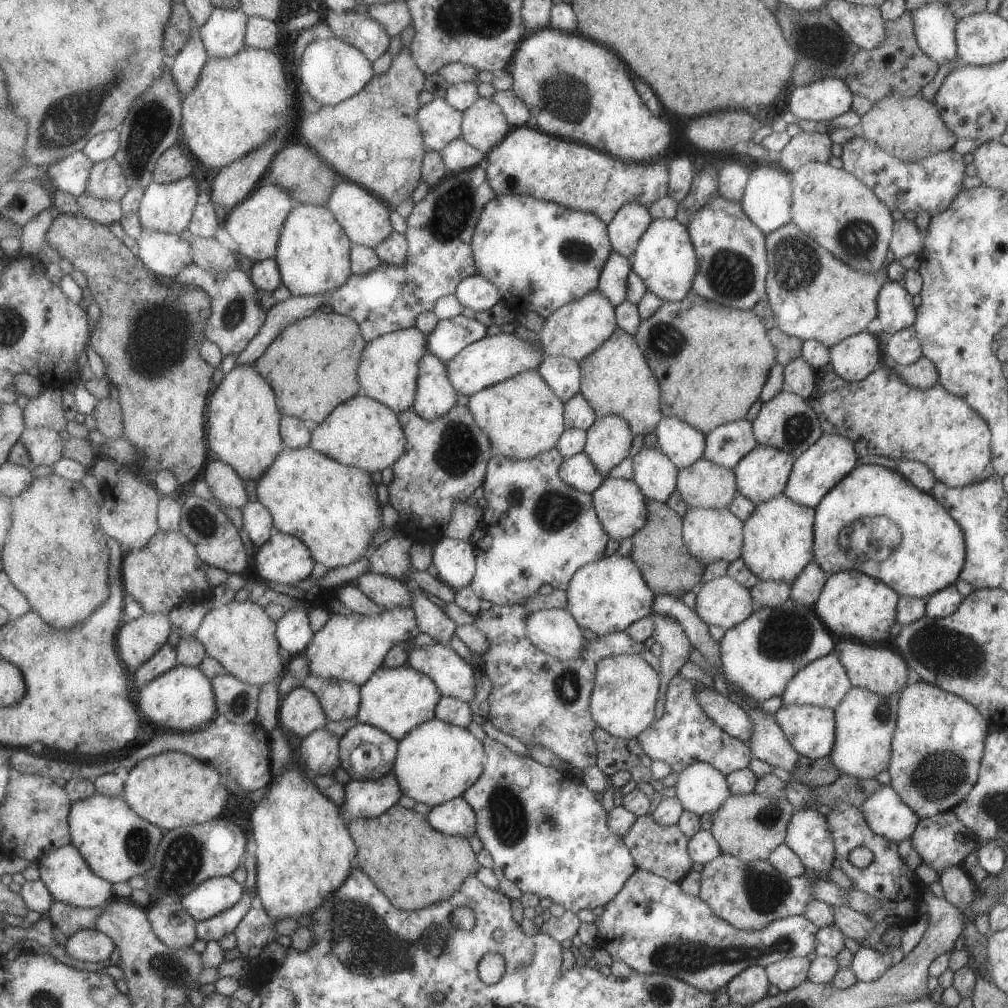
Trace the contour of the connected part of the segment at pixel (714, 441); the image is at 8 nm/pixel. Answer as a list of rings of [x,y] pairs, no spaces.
[[[737,419],[717,425],[704,435],[702,458],[712,465],[733,470],[737,462],[757,444],[752,424],[746,419]]]

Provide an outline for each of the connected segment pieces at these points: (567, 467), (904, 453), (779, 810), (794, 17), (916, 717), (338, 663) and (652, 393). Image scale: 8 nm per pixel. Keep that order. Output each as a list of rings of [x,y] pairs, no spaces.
[[[583,451],[562,459],[558,475],[565,484],[587,494],[592,493],[604,479]]]
[[[830,363],[814,369],[812,393],[806,398],[815,411],[823,434],[841,435],[854,444],[858,457],[865,454],[888,456],[895,460],[919,461],[948,487],[959,488],[977,484],[994,472],[990,451],[990,430],[985,421],[958,396],[949,394],[938,382],[929,388],[907,384],[901,376],[886,366],[868,374],[863,380],[848,383],[838,377]]]
[[[755,791],[744,795],[729,795],[713,813],[710,833],[721,853],[750,863],[766,860],[769,853],[785,840],[786,826],[794,813],[791,803],[785,799],[774,799],[758,795]]]
[[[779,3],[775,18],[781,26],[783,38],[796,54],[796,61],[791,69],[790,82],[800,87],[821,79],[844,80],[850,70],[858,46],[838,27],[825,9],[798,11]]]
[[[919,681],[900,690],[896,727],[891,741],[890,761],[886,771],[891,777],[891,788],[920,819],[940,812],[951,811],[971,790],[978,777],[988,726],[989,724],[973,705],[957,695],[941,690],[938,686]]]
[[[413,607],[386,609],[376,617],[359,615],[356,613],[355,616],[345,616],[330,612],[328,622],[315,633],[312,643],[305,652],[311,673],[324,679],[349,681],[362,687],[384,666],[389,651],[396,644],[407,646],[407,640],[421,632]]]
[[[616,328],[597,350],[582,358],[578,365],[580,393],[593,409],[596,418],[617,415],[625,420],[633,436],[654,432],[657,423],[663,418],[660,411],[660,386],[653,378],[634,337]]]

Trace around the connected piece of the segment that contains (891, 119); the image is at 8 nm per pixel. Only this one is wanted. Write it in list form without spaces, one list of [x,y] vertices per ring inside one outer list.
[[[920,94],[905,98],[893,95],[880,98],[876,103],[872,103],[871,108],[860,118],[859,125],[863,139],[901,161],[918,161],[938,152],[946,151],[951,149],[957,140],[952,131],[943,124],[932,101],[923,100]]]

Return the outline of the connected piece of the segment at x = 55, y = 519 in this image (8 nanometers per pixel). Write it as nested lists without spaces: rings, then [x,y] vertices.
[[[52,473],[37,477],[29,490],[13,498],[12,506],[14,521],[2,554],[4,570],[45,622],[58,629],[77,626],[110,597],[109,544],[99,522],[100,504],[82,481],[70,481]]]

